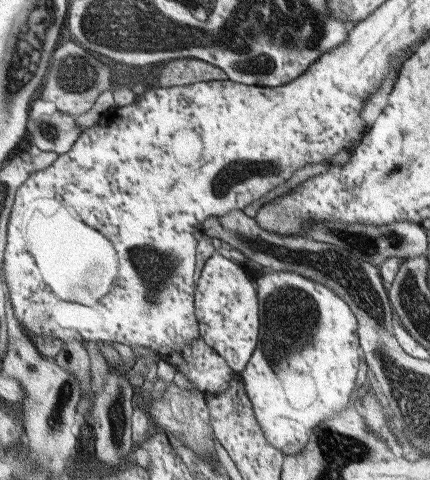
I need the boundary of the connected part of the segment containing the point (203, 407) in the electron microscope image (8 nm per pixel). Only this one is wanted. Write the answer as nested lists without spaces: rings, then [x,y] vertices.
[[[168,383],[164,395],[158,400],[153,400],[152,408],[149,410],[159,428],[173,434],[191,448],[198,456],[203,456],[210,463],[218,462],[214,440],[216,440],[214,429],[211,425],[209,406],[205,394],[198,389],[181,389],[176,383]]]

